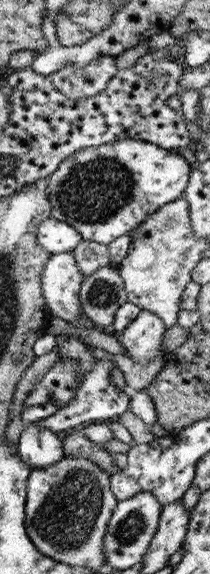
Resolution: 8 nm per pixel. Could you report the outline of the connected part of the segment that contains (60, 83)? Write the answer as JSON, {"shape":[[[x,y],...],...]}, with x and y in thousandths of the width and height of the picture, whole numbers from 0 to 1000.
{"shape":[[[467,98],[457,105],[390,117],[314,111],[290,124],[243,127],[233,134],[267,153],[333,172],[419,172],[495,159],[557,122],[548,101]]]}

